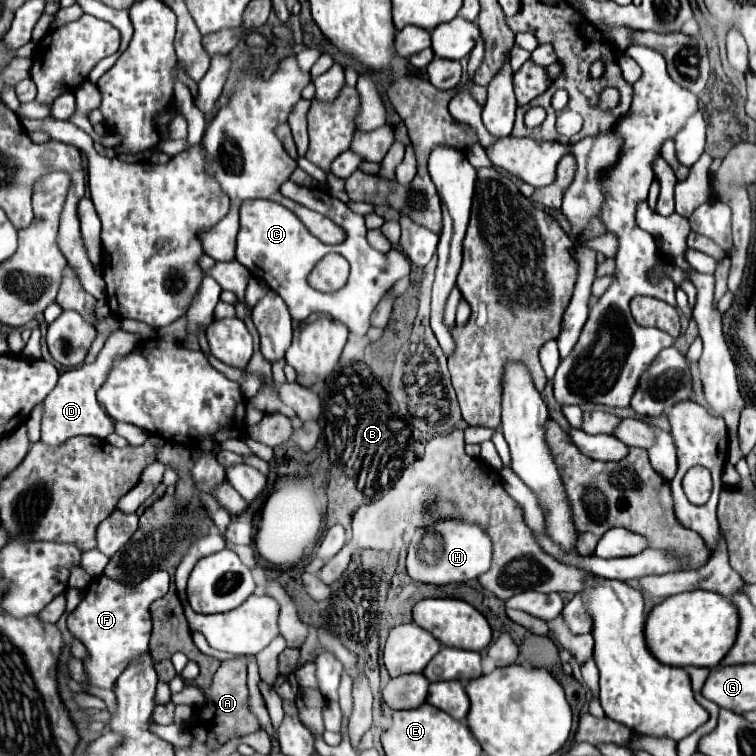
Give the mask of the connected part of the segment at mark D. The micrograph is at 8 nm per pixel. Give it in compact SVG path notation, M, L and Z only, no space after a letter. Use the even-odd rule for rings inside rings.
M118 329L106 339L104 349L98 353L98 359L92 365L82 365L78 369L70 369L64 375L60 375L58 385L44 399L44 415L42 415L42 441L44 443L60 445L68 437L76 437L76 435L92 435L98 439L106 439L114 431L114 421L96 401L96 391L104 383L112 367L112 359L116 355L128 355L140 339L142 337L136 333Z

